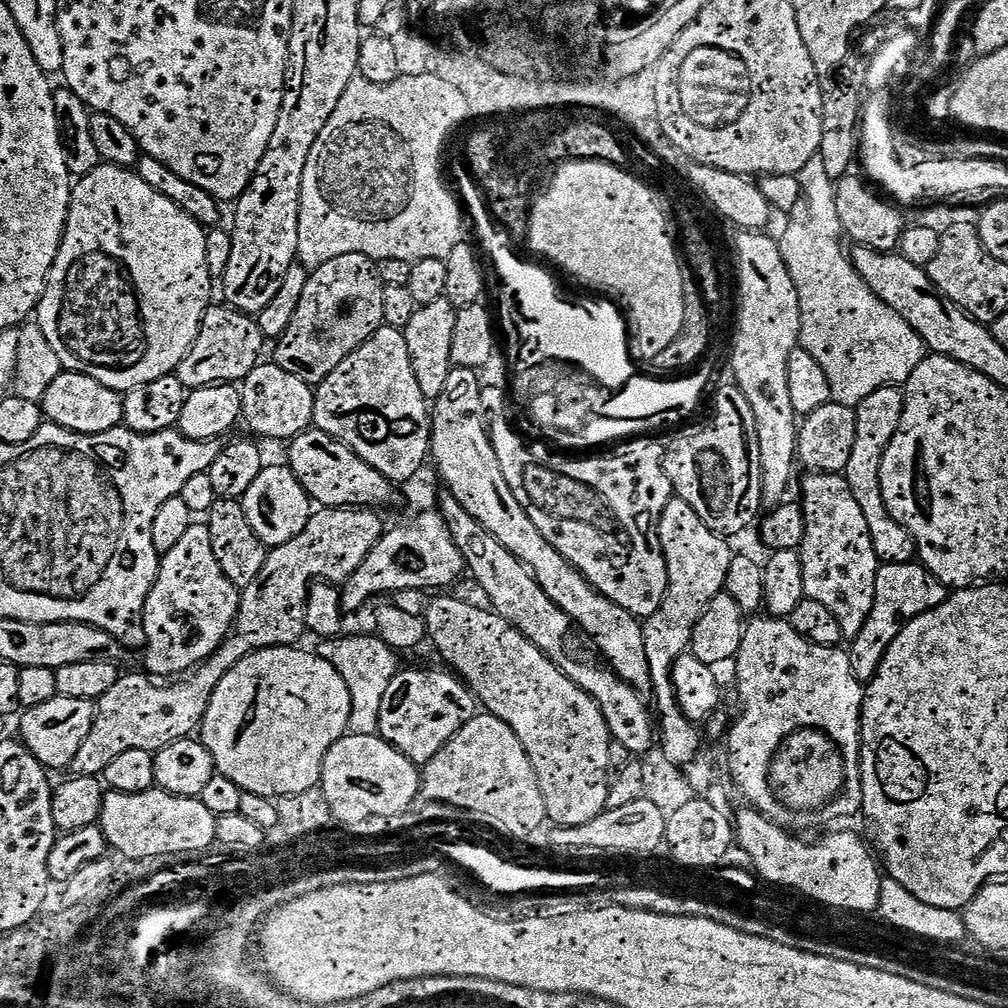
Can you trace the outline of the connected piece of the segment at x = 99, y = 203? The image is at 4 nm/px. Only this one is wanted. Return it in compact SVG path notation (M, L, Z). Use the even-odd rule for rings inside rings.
M104 162L90 174L79 177L72 186L72 201L68 211L68 221L64 227L64 237L58 250L58 258L54 258L54 266L48 275L40 305L34 313L35 323L39 324L42 333L50 342L51 349L58 354L63 371L81 372L102 382L102 386L113 388L115 392L121 394L129 392L131 388L146 386L146 382L154 382L154 378L173 375L182 358L186 358L186 354L194 346L204 311L209 308L210 301L213 299L211 296L214 281L206 266L207 237L208 232L203 224L196 221L195 216L191 216L186 210L170 202L166 194L158 194L154 186L146 186L139 171Z

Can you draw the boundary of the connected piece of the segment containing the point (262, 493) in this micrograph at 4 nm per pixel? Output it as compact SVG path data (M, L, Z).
M269 463L264 467L254 486L250 486L250 490L246 490L242 497L246 516L250 518L254 532L269 549L277 548L279 544L290 542L298 534L302 534L314 511L314 501L302 482L293 474L291 468L280 464Z

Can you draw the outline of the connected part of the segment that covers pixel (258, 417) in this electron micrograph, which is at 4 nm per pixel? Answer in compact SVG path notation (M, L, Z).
M261 362L256 369L242 382L242 413L243 423L249 424L254 431L270 440L291 441L293 436L301 436L313 427L312 415L315 410L316 394L313 385L302 382L302 378L294 378L294 374L286 374L275 362Z

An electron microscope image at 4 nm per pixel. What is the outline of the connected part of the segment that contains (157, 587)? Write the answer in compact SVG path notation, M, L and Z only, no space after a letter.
M192 523L174 550L161 555L160 573L146 598L148 657L143 667L156 678L180 678L199 668L228 639L240 612L241 595L241 589L232 585L214 558L207 523Z

